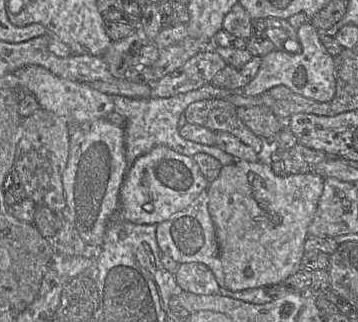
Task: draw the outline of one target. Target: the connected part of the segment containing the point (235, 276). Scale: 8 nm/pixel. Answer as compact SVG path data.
M264 158L257 162L235 160L233 164L222 167L207 190L208 211L215 229L227 290L242 291L275 285L302 268L308 227L315 215L323 188L324 179L321 176L313 172L278 176Z

